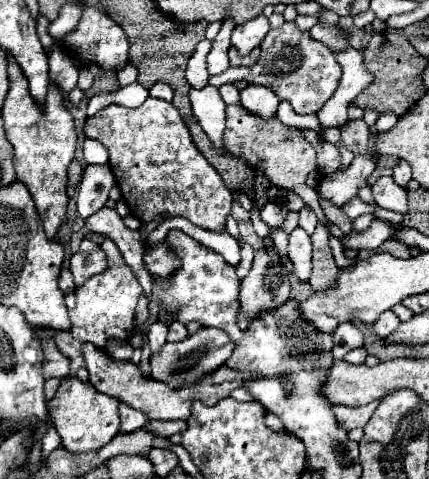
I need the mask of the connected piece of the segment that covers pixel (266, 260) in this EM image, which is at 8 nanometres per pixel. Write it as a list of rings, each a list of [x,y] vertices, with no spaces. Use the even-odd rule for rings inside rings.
[[[258,251],[252,263],[252,269],[248,277],[240,285],[240,329],[248,329],[248,321],[258,319],[266,311],[276,311],[290,295],[290,281],[288,281],[288,271],[280,263],[280,257],[270,251]]]

